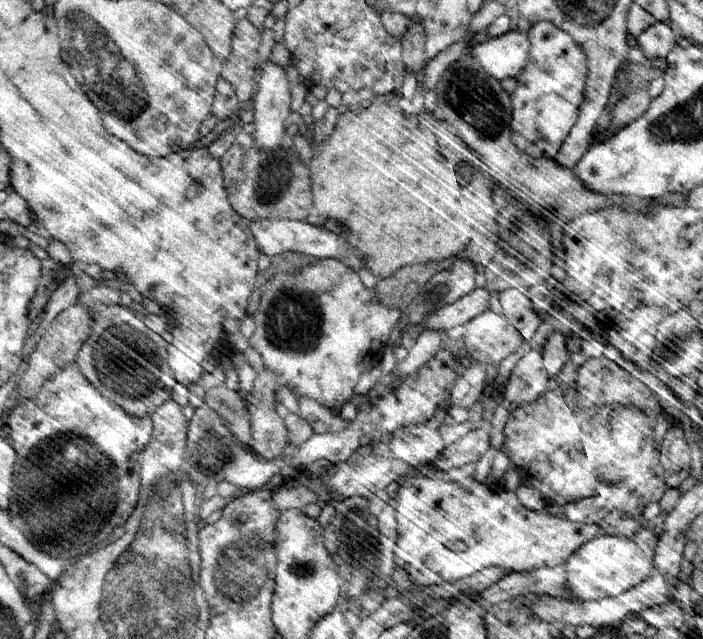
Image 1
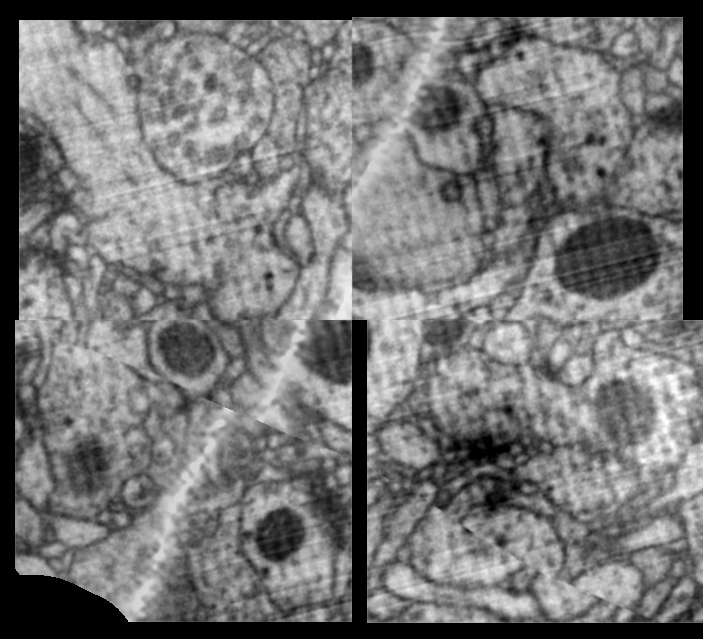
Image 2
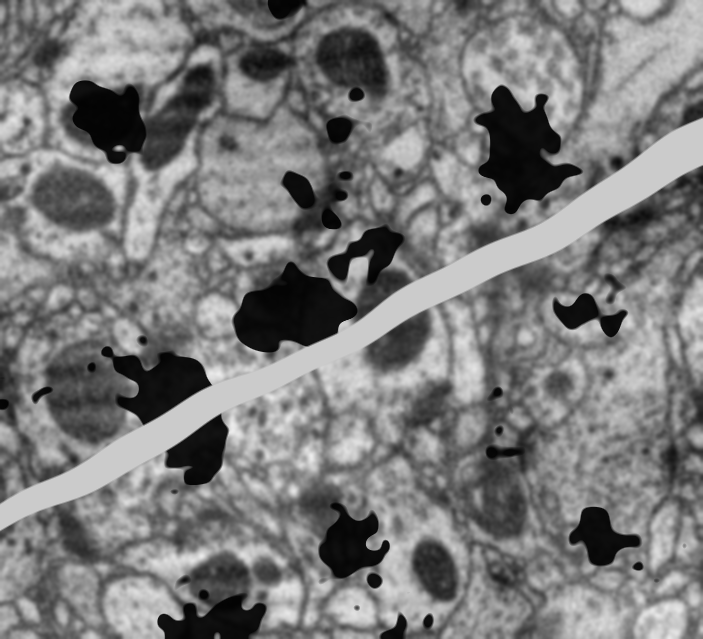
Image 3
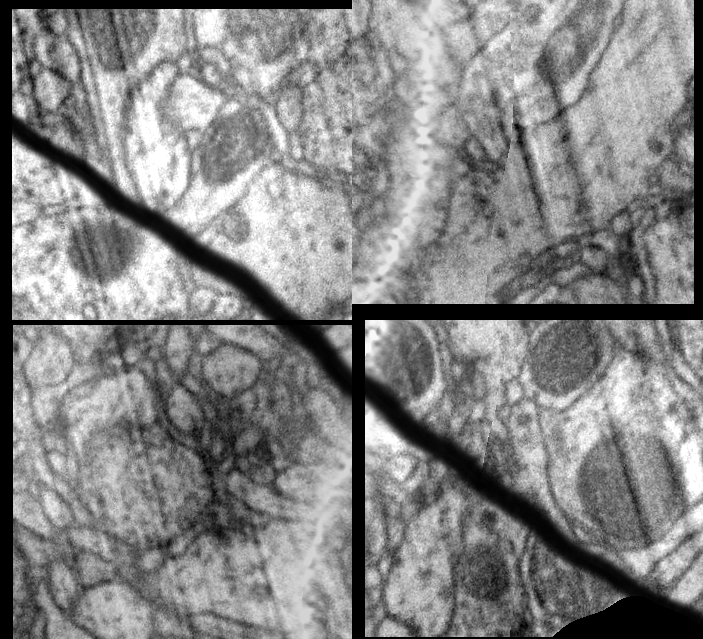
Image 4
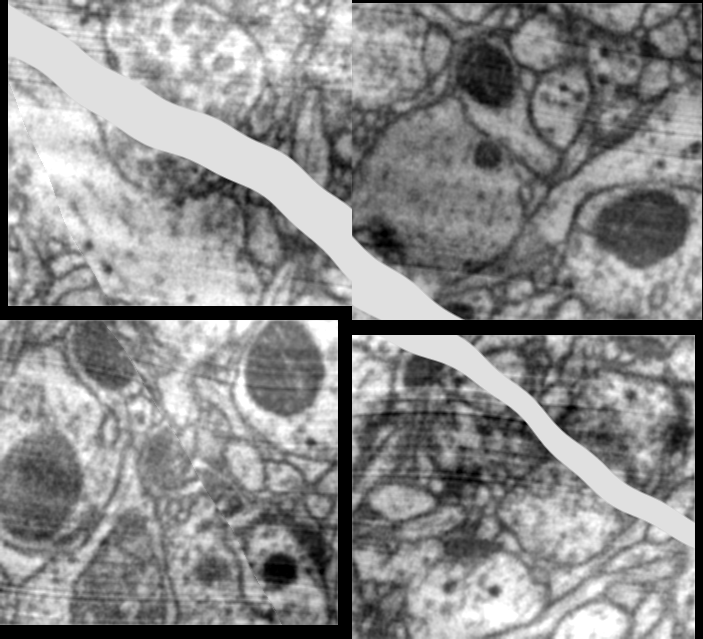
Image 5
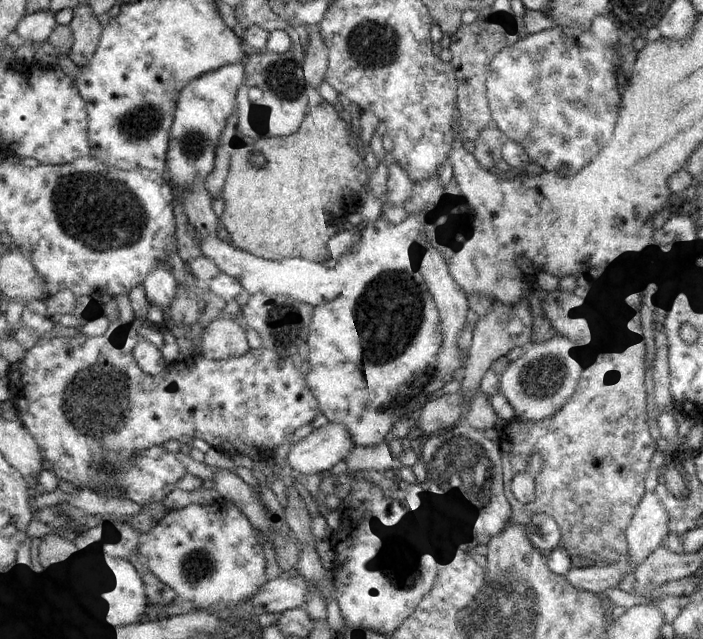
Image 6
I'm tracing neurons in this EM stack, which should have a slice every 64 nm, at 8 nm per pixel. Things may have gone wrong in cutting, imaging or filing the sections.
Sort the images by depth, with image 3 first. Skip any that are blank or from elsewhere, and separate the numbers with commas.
3, 6, 2, 5, 4, 1

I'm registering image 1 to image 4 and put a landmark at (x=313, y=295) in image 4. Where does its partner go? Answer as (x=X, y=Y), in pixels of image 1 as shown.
(x=372, y=212)

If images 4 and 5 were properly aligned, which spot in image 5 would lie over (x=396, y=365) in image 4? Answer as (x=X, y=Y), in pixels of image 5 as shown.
(x=279, y=371)

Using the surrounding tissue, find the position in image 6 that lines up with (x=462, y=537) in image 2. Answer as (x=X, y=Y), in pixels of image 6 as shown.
(x=216, y=550)

